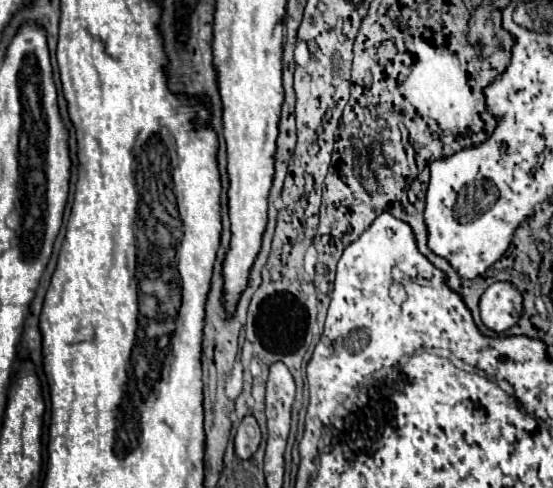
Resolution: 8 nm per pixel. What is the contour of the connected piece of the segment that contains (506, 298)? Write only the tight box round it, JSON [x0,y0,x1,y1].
[479,283,523,333]

